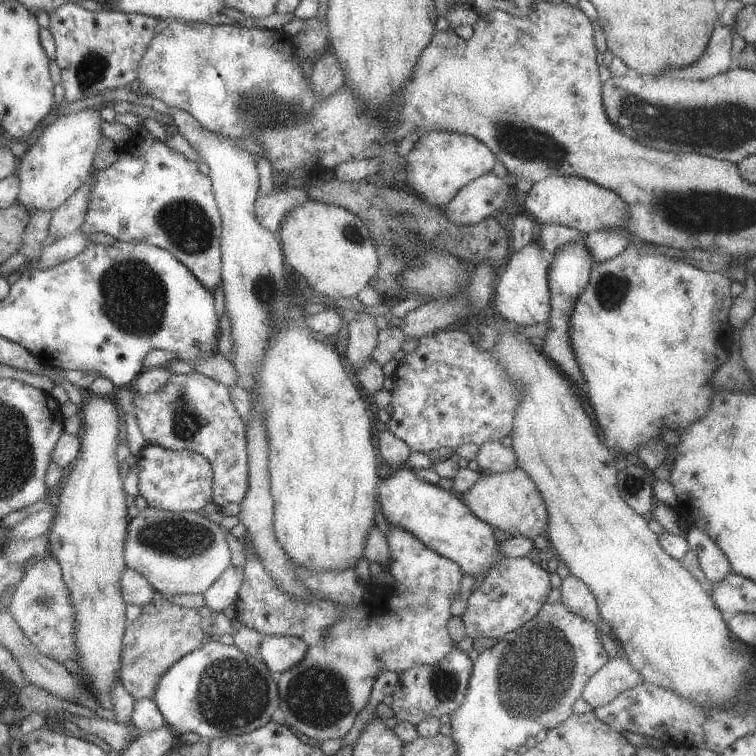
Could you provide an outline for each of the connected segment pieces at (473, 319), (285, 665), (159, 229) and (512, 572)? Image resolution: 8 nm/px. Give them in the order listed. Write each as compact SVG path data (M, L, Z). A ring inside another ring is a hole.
M485 306L479 313L474 313L458 321L455 328L465 331L470 338L476 332L481 332L481 330L479 331L477 329L482 324L491 324L498 331L496 344L489 351L485 352L498 360L499 364L501 364L501 368L505 369L506 375L514 384L514 387L520 390L519 402L516 406L517 412L514 412L515 418L512 418L513 424L510 432L510 447L514 450L518 468L533 480L533 484L535 484L535 488L540 492L542 501L544 502L548 516L548 527L546 528L545 536L548 540L551 552L555 554L558 560L561 560L561 562L565 564L571 575L577 578L577 580L581 580L581 582L587 586L589 592L591 592L595 599L599 616L609 624L611 634L613 634L613 638L619 642L619 646L621 646L621 650L623 650L623 654L625 654L626 661L638 672L643 682L673 691L677 696L681 696L682 699L687 699L696 705L731 707L740 700L742 696L741 692L746 690L746 678L744 677L744 673L752 668L753 661L751 660L751 654L746 655L745 653L740 653L732 647L731 642L734 638L731 636L730 630L727 628L726 621L723 620L719 609L712 604L711 597L705 592L703 584L695 580L693 575L678 560L672 559L663 552L663 549L658 543L657 535L647 527L647 517L633 512L633 510L629 508L629 505L619 496L614 485L617 472L614 467L614 456L619 455L621 457L625 455L617 454L613 452L613 450L610 451L604 443L599 442L599 438L597 438L597 434L595 434L595 430L593 430L593 424L591 424L587 414L583 411L581 402L577 400L577 396L575 396L575 392L573 392L568 378L563 376L554 362L547 358L539 347L533 346L528 339L515 333L515 324L510 323L506 326L495 324L493 318L489 317L493 313L495 313L493 308L491 309Z
M289 635L261 636L258 656L268 670L280 675L305 658L308 646L301 637Z
M147 135L128 140L118 158L107 168L92 170L86 211L78 230L87 235L107 234L117 241L145 243L168 250L210 293L220 286L220 212L217 210L210 178L197 169L197 163Z
M527 557L504 558L492 566L481 579L476 588L470 592L463 613L460 615L466 636L472 639L493 637L499 640L508 632L525 624L545 603L547 593L552 589L549 585L550 574L544 567L538 566L535 561Z

